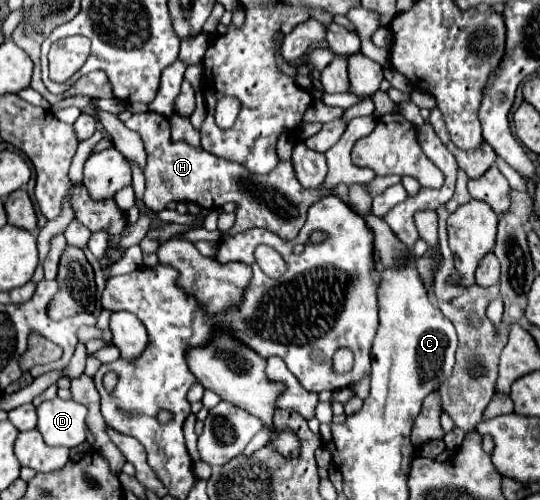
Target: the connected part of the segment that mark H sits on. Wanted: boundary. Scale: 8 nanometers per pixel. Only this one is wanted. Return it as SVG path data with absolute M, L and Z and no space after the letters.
M152 111L132 115L126 121L126 127L136 131L146 147L148 165L144 171L146 175L144 205L154 213L166 209L170 201L196 199L192 203L205 209L217 208L224 203L236 203L240 205L236 209L236 223L224 235L236 235L244 229L262 227L280 235L282 239L292 239L298 235L298 227L304 225L308 207L312 207L322 197L334 193L332 187L322 187L316 191L304 189L294 177L290 161L280 161L278 167L268 175L252 175L246 167L218 159L208 151L198 151L190 147L186 141L172 143L168 119Z

